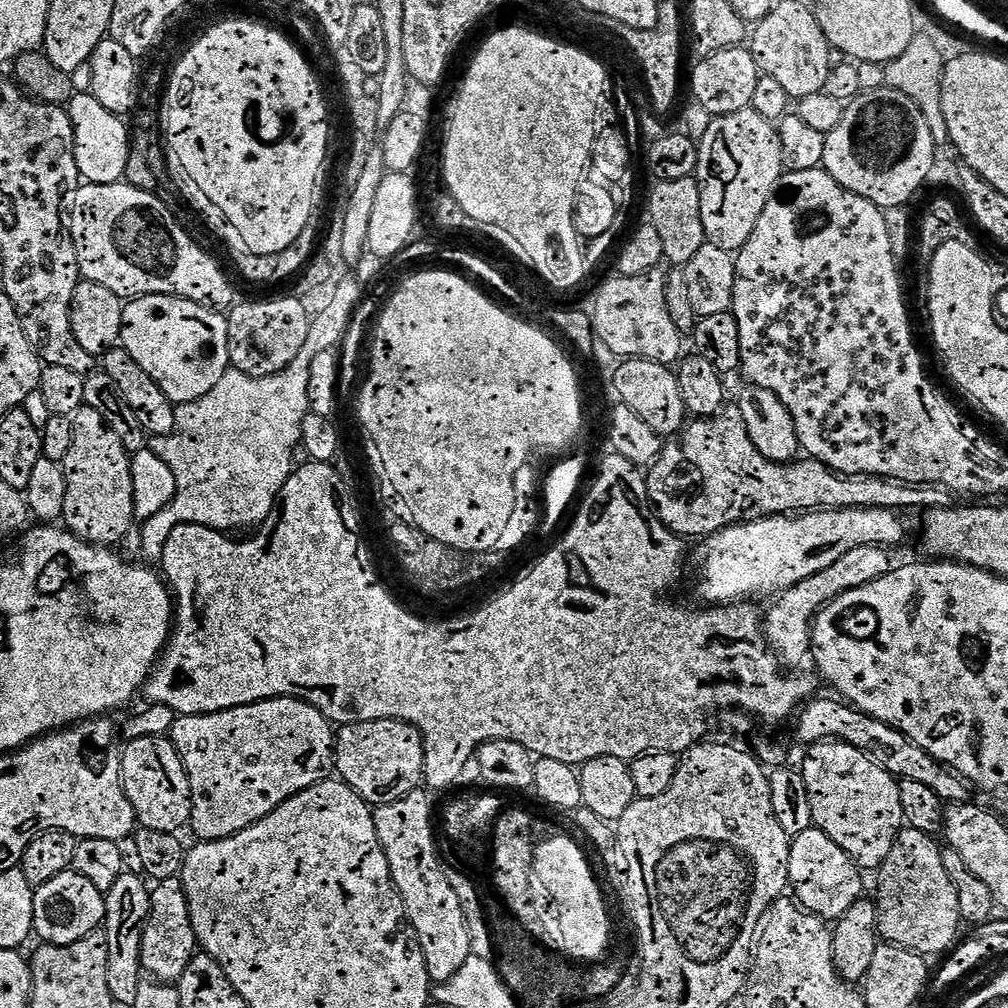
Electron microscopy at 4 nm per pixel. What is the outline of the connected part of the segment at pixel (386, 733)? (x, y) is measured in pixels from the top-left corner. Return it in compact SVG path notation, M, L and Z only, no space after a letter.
M358 720L343 727L336 732L335 771L367 804L389 804L425 783L424 739L415 724L406 720Z

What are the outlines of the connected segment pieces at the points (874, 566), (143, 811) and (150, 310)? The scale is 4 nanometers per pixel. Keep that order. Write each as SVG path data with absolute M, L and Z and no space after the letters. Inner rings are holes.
M864 545L850 550L832 566L802 580L802 582L779 593L779 596L766 614L765 635L773 649L780 658L790 666L798 666L804 658L811 653L812 622L817 612L834 597L840 596L848 589L869 584L891 571L892 562L888 556L889 551L881 545ZM790 663L790 664L788 664Z
M167 735L140 737L123 745L120 770L124 774L124 789L136 811L136 819L143 827L176 832L192 819L192 787L180 757L180 749Z
M137 296L129 299L127 303L124 304L120 344L128 351L130 356L142 366L142 370L146 370L146 374L150 374L150 378L154 378L154 382L158 382L160 389L162 389L165 394L172 399L172 403L177 406L202 398L202 394L208 394L210 390L214 390L214 386L218 386L218 382L222 382L222 374L226 374L230 367L230 361L228 359L227 319L225 319L217 309L205 308L204 305L196 304L193 300L183 300L181 296Z

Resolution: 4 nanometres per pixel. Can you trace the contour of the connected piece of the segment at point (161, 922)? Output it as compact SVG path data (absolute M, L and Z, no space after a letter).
M177 876L159 881L151 893L151 914L143 930L141 967L159 981L176 982L199 947L199 940L190 918L189 898L183 879Z

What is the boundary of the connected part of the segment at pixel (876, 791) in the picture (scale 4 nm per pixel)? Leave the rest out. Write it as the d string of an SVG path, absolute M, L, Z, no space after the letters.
M838 740L811 745L807 751L808 757L802 763L802 771L806 778L806 790L810 794L813 825L824 831L861 869L879 869L886 862L896 836L906 824L897 777L888 773L867 752Z

